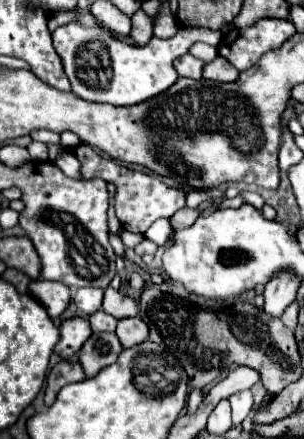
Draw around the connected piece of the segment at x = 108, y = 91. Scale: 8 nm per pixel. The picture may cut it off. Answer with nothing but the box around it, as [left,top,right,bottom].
[51,22,223,106]

